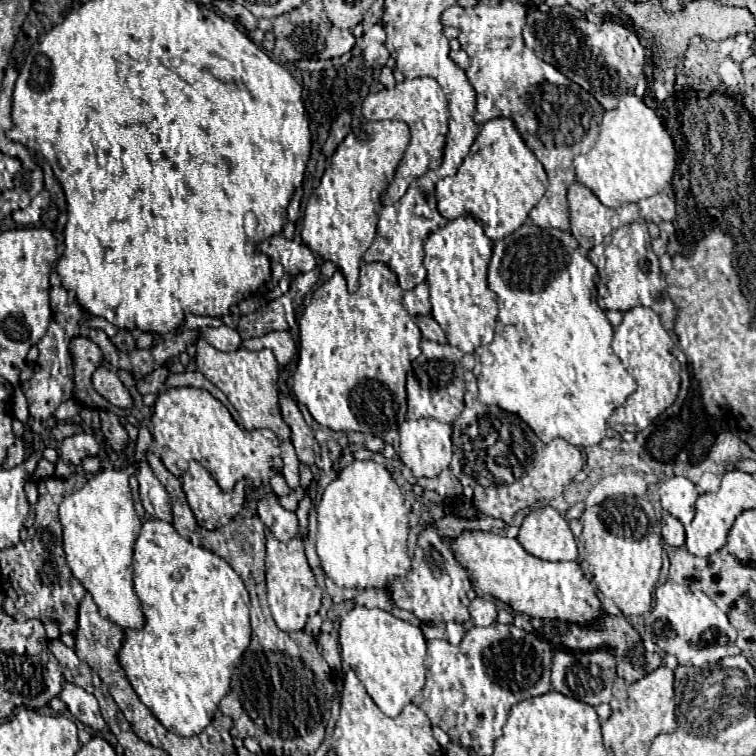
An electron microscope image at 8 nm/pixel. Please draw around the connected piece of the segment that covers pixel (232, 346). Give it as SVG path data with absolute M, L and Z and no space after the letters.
M229 326L203 328L201 330L201 338L205 338L217 350L223 350L223 352L231 352L231 350L237 350L241 346L241 336L237 334L237 330L233 330Z

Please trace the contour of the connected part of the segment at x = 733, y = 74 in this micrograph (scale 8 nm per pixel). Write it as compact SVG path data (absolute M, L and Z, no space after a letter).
M727 58L719 66L719 76L727 86L737 86L737 84L741 84L741 66L737 62L733 62L731 58Z

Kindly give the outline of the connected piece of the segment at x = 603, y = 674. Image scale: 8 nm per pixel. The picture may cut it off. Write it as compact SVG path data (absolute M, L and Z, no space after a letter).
M559 650L553 656L551 668L551 686L555 692L561 692L569 698L581 700L589 706L599 706L601 702L611 700L613 680L615 680L615 658L611 652L593 650L593 652L577 652L577 650Z

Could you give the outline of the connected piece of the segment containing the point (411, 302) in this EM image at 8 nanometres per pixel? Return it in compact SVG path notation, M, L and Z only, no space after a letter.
M425 282L417 284L413 290L407 290L405 292L405 298L403 298L403 304L407 308L407 312L411 316L417 316L417 314L429 314L431 312L431 304L429 304L429 286Z

